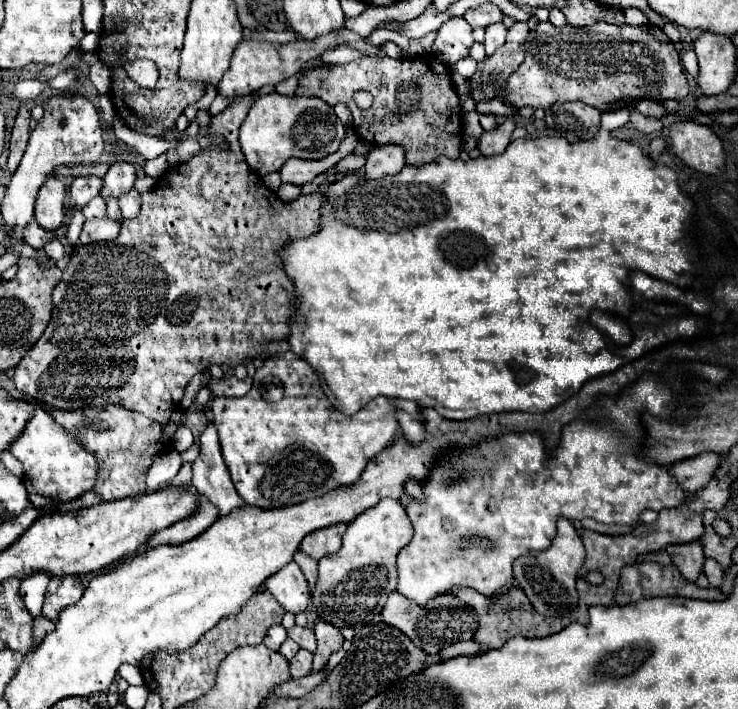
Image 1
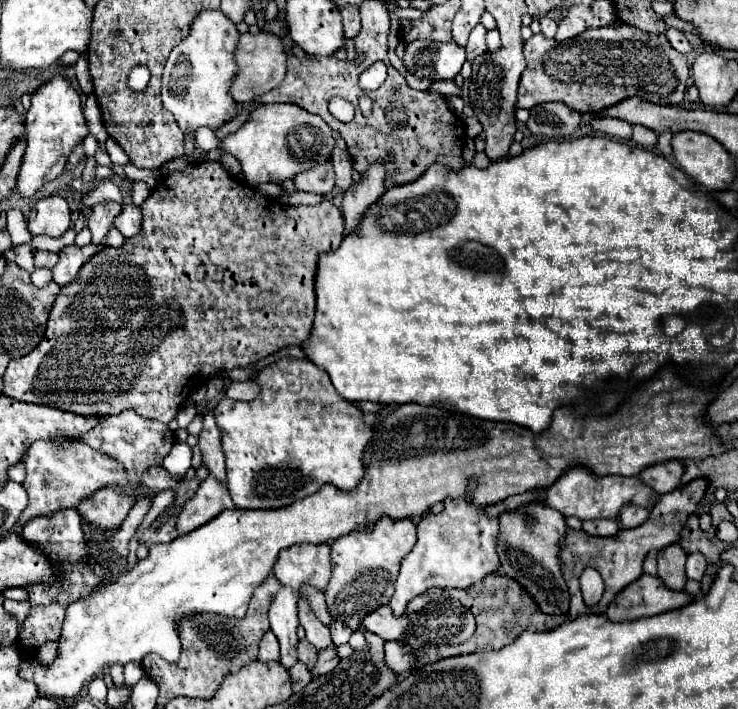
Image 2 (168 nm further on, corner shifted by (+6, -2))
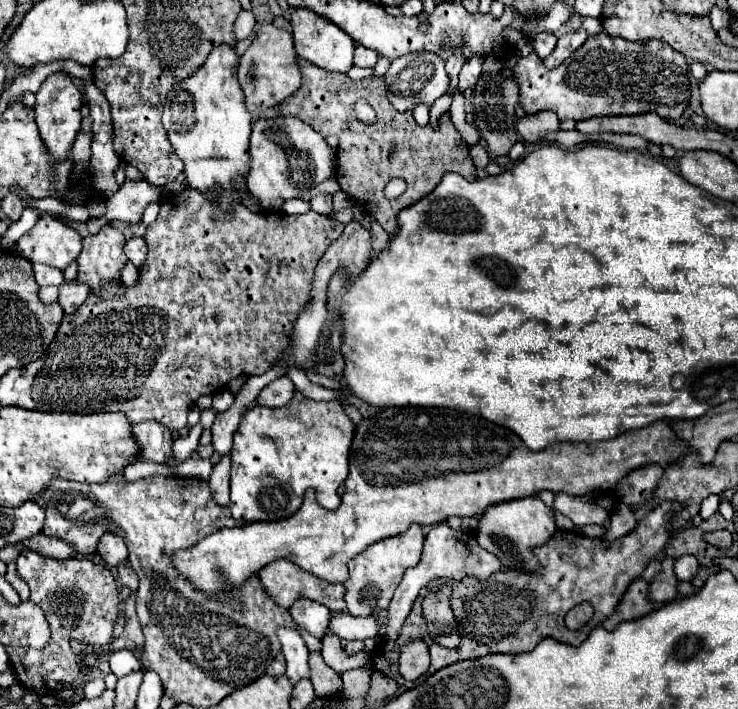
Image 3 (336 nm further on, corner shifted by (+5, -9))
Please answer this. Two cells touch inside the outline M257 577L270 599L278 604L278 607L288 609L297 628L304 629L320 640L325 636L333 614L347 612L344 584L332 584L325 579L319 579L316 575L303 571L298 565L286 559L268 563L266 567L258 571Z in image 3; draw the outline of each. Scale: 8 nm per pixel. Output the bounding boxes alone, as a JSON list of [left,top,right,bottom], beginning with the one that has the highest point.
[[257,559,347,614],[288,598,333,640]]

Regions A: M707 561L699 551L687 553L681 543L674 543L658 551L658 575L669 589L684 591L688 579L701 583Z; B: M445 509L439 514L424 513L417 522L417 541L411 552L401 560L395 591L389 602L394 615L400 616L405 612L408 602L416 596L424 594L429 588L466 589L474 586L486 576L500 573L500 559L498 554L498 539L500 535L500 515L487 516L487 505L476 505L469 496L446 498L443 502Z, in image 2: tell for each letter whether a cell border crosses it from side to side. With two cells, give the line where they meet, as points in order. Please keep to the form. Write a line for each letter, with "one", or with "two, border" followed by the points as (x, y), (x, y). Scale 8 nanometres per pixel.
A: two, border (689, 553), (685, 563), (685, 572), (688, 578)
B: one

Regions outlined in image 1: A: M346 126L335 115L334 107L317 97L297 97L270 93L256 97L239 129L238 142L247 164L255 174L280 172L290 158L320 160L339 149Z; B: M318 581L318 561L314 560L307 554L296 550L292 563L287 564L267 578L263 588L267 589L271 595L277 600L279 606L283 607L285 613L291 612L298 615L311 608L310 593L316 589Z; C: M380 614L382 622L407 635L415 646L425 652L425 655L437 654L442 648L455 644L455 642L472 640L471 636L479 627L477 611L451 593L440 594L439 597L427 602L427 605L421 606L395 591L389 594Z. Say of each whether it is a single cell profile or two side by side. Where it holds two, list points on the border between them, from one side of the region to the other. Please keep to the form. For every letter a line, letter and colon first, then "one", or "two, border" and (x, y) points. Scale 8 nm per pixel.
A: one
B: two, border (293, 561), (300, 568), (311, 591)
C: one

